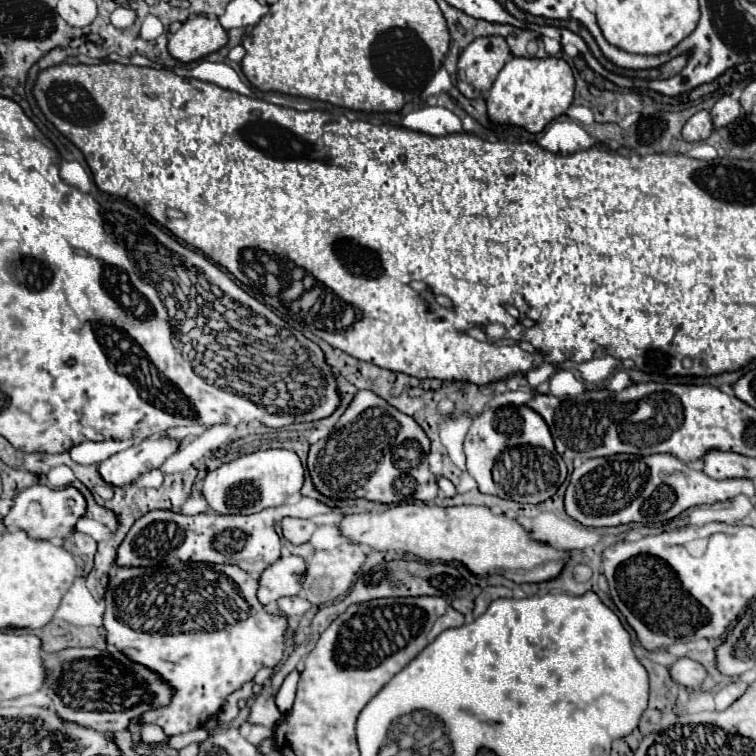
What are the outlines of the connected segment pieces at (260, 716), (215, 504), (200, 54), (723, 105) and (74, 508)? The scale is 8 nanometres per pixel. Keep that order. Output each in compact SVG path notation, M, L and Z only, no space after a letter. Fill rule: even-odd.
M271 679L263 685L263 691L255 697L249 713L251 725L265 725L269 729L275 729L277 723L283 719L283 715L275 707L275 689L271 685Z
M255 451L207 473L207 477L203 479L201 495L219 515L253 515L263 509L283 505L287 499L297 495L303 485L303 473L305 469L293 451Z
M195 15L187 19L181 29L169 35L169 53L183 63L199 61L227 45L227 31L213 17Z
M729 95L721 97L721 99L715 103L715 107L711 109L711 117L713 117L715 129L721 129L721 127L729 125L729 123L735 121L739 115L741 115L741 105L739 105L739 101L731 99Z
M33 485L15 495L11 511L5 515L3 525L9 529L23 529L31 539L63 539L67 537L77 519L85 513L85 499L75 487L49 489L45 485Z

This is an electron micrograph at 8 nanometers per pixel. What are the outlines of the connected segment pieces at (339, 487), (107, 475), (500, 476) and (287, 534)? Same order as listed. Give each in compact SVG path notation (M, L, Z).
M357 391L351 407L343 413L335 425L335 433L327 439L311 445L307 457L307 471L315 489L335 501L343 499L367 499L375 503L405 503L405 501L433 501L437 497L435 477L427 469L429 437L425 431L405 413L397 411L385 399L373 391Z
M167 437L145 439L117 455L111 455L99 465L103 481L109 485L131 485L139 475L163 465L163 461L177 451L177 441Z
M507 405L499 409L485 409L481 415L477 415L469 427L469 433L465 437L465 457L467 457L467 471L477 481L479 491L487 495L495 495L501 499L511 499L517 503L543 503L549 497L557 493L561 483L565 481L567 465L559 453L555 453L555 443L551 437L551 431L547 429L547 423L539 413L535 413L531 407L523 405Z
M283 519L281 521L281 527L283 527L283 537L295 545L301 545L301 543L307 543L313 535L313 531L317 529L313 521L309 519Z

